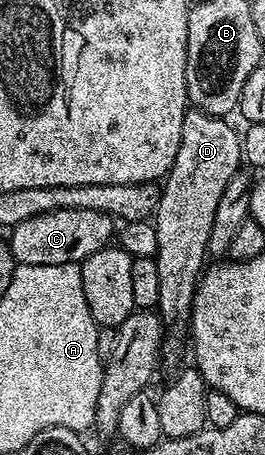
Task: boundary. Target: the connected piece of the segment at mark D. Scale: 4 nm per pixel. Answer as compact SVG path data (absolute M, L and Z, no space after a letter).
M197 108L187 109L184 116L184 128L180 132L180 152L176 152L176 160L170 173L161 183L158 209L152 215L158 251L156 261L160 272L160 300L156 313L162 319L162 361L161 365L177 371L183 365L182 349L188 346L190 328L190 309L194 307L194 293L198 290L198 280L204 273L208 262L206 249L208 236L212 236L212 222L216 220L216 206L220 204L220 196L224 196L224 188L228 188L228 180L240 173L244 155L242 138L229 126L225 117L209 114Z

